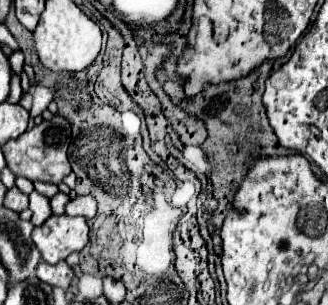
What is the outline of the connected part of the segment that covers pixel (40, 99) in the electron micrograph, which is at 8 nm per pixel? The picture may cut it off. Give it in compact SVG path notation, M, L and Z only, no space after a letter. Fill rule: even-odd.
M38 84L38 86L34 88L32 96L34 96L34 104L32 104L30 114L32 114L32 116L38 116L38 114L42 114L42 112L48 108L48 104L52 102L52 92L50 92L46 86L40 86L40 84Z

